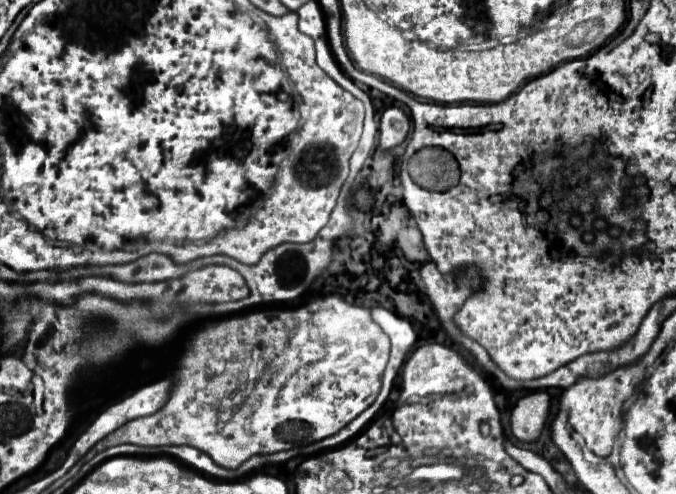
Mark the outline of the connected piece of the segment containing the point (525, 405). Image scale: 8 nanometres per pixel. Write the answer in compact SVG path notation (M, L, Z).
M534 392L518 400L512 410L512 434L522 442L534 442L540 438L550 414L550 396L546 392Z

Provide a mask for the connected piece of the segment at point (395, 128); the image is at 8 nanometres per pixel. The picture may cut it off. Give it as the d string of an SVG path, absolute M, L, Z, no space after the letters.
M398 106L386 108L380 118L380 148L390 150L402 144L408 130L410 130L408 116L400 108Z

